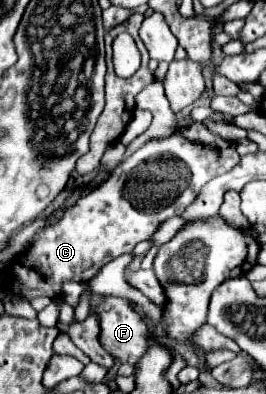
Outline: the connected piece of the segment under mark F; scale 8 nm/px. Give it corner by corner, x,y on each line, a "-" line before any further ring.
95,295
89,301
89,313
95,313
99,317
99,341
105,351
109,351
111,357
115,357
119,363
129,363
137,367
139,359
147,353
149,349
149,333
147,325
143,323
141,313
135,311
135,303
123,297
113,297
113,295

